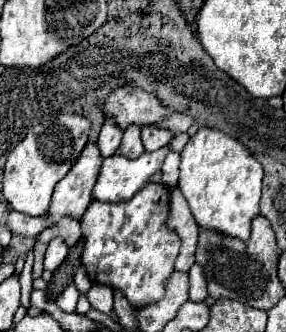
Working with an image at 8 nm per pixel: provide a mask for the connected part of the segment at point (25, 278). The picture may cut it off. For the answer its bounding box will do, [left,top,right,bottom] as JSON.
[19,248,34,310]

